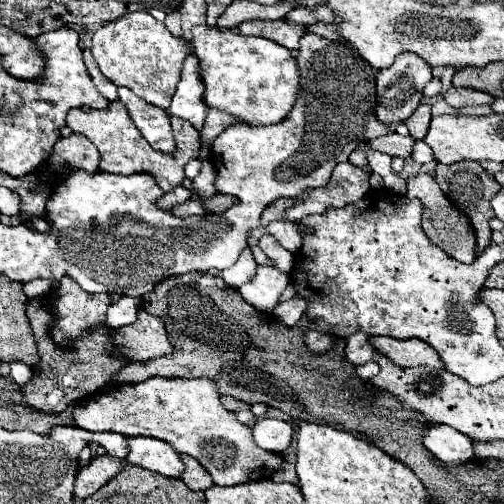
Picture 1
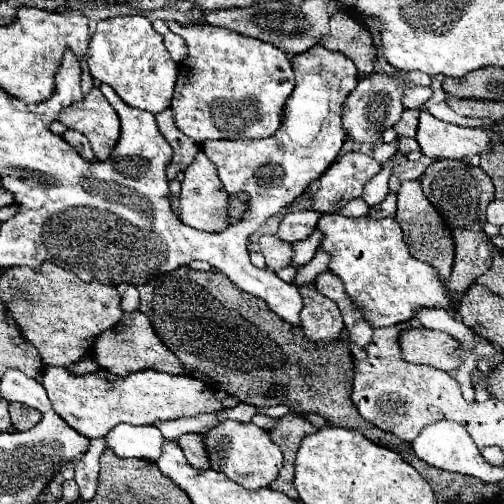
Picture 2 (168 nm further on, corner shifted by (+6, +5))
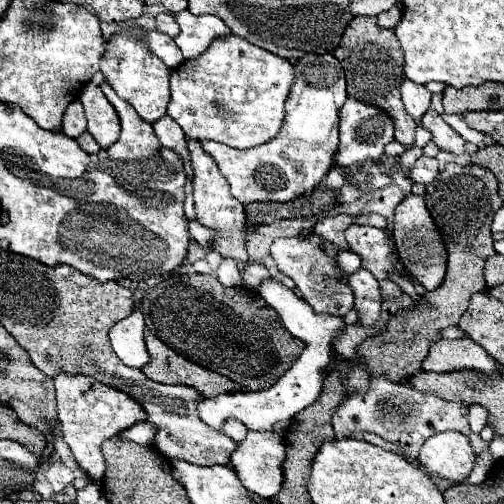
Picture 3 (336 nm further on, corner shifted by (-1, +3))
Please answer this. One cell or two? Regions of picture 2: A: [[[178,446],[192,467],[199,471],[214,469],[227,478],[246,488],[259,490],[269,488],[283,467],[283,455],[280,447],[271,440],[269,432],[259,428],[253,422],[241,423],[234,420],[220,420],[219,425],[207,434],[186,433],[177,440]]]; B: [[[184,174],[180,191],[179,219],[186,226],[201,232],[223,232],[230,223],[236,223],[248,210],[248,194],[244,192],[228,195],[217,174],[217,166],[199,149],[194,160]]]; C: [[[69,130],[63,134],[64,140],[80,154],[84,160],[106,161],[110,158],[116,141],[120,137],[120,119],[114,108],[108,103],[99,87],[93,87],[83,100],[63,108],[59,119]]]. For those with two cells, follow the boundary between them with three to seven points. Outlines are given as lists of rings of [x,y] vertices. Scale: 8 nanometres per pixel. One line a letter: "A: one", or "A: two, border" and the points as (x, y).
A: two, border (203, 434), (206, 451), (211, 468)
B: two, border (229, 195), (227, 214), (231, 222)
C: two, border (69, 129), (76, 129), (82, 134), (89, 142), (95, 158)

